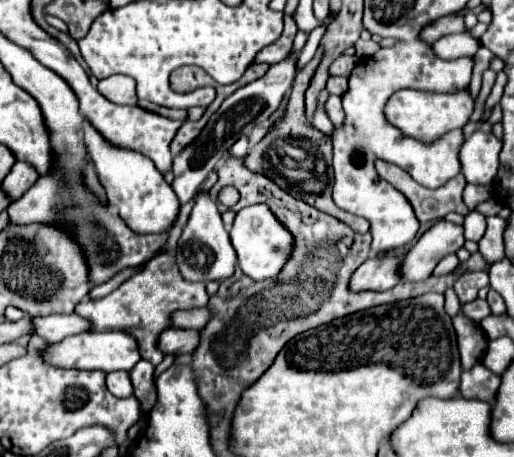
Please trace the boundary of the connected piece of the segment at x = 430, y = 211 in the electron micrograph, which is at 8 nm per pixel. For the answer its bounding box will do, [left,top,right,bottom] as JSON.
[376,161,468,223]

